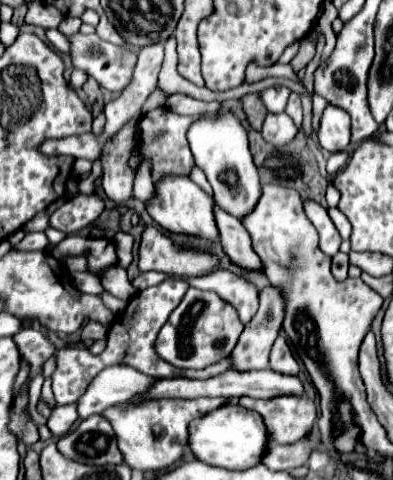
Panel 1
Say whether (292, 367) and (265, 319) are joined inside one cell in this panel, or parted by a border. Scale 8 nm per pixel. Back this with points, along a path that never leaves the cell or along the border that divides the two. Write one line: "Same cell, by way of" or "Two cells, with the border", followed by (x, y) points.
Two cells, with the border (270, 367), (270, 351), (272, 345), (275, 343), (276, 337), (282, 333)

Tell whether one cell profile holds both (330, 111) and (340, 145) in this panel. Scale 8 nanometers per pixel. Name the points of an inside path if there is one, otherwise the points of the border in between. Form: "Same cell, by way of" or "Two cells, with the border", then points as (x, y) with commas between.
Same cell, by way of (344, 134)

